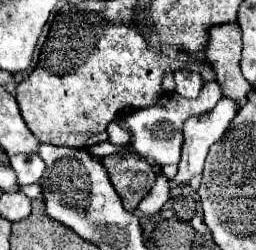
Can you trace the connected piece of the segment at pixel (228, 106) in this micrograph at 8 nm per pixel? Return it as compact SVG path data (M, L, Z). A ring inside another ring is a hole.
M222 97L212 111L198 117L190 117L184 123L182 159L178 163L178 173L170 181L172 185L186 185L194 175L202 173L208 149L224 135L238 109L238 101Z

